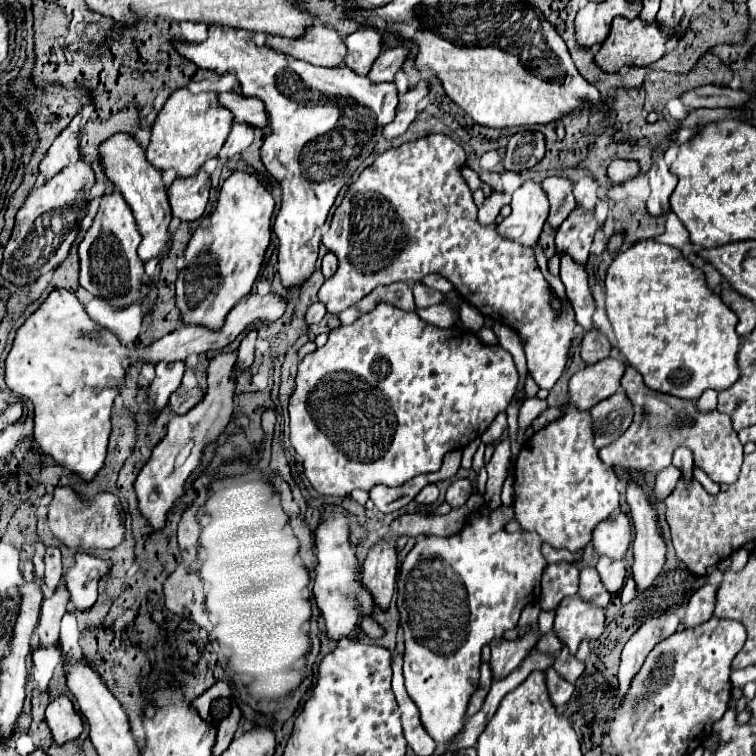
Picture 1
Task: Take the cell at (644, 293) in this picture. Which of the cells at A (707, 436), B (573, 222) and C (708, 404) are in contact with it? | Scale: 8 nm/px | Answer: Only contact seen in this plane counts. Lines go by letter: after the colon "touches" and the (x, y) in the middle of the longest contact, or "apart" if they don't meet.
A: touches (653, 388)
B: apart
C: touches (707, 389)

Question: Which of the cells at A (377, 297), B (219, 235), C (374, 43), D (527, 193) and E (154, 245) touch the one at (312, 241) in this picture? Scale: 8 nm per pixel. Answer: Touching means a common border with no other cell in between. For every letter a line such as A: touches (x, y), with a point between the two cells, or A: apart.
A: apart
B: touches (271, 226)
C: touches (353, 70)
D: apart
E: apart

